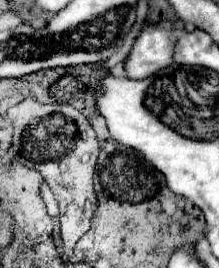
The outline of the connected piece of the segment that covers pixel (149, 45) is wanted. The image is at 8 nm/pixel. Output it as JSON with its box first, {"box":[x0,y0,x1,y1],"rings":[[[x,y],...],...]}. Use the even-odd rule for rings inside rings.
{"box":[125,21,175,79],"rings":[[[161,21],[141,31],[125,63],[129,79],[145,79],[171,65],[175,53],[173,31],[173,21]]]}

